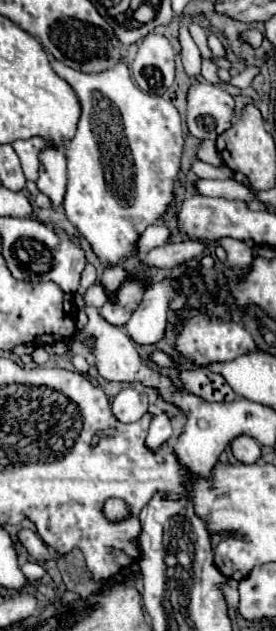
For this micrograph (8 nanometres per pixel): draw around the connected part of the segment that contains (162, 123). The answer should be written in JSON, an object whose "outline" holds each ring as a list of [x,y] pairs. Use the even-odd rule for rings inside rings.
{"outline":[[[51,59],[51,65],[75,89],[83,109],[73,141],[65,143],[67,193],[63,207],[67,219],[91,243],[97,257],[115,265],[127,251],[133,251],[139,233],[143,233],[145,227],[153,225],[167,211],[173,199],[173,183],[179,173],[183,147],[181,117],[179,111],[163,97],[141,91],[129,77],[125,63],[119,63],[99,75],[75,71],[71,67],[65,67],[57,59]]]}

